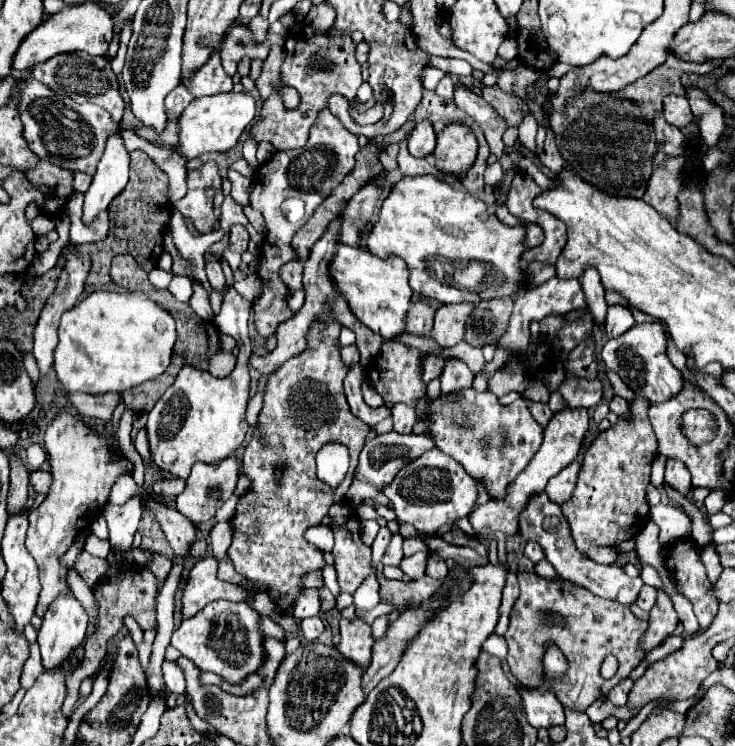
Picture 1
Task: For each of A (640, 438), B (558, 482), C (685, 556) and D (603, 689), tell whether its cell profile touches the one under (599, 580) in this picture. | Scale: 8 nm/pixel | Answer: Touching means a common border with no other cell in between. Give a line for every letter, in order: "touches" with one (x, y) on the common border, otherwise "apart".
A: touches (570, 530)
B: touches (551, 499)
C: apart
D: touches (592, 592)

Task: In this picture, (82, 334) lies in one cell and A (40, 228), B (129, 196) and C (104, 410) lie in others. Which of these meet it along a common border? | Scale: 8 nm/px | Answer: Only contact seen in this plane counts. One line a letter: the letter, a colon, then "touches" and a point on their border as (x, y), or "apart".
A: apart
B: touches (102, 287)
C: touches (95, 394)

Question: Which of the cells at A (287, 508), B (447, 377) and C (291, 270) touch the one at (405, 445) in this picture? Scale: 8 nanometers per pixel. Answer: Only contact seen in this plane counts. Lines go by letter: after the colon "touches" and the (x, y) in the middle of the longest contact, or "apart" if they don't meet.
A: touches (358, 458)
B: apart
C: apart

